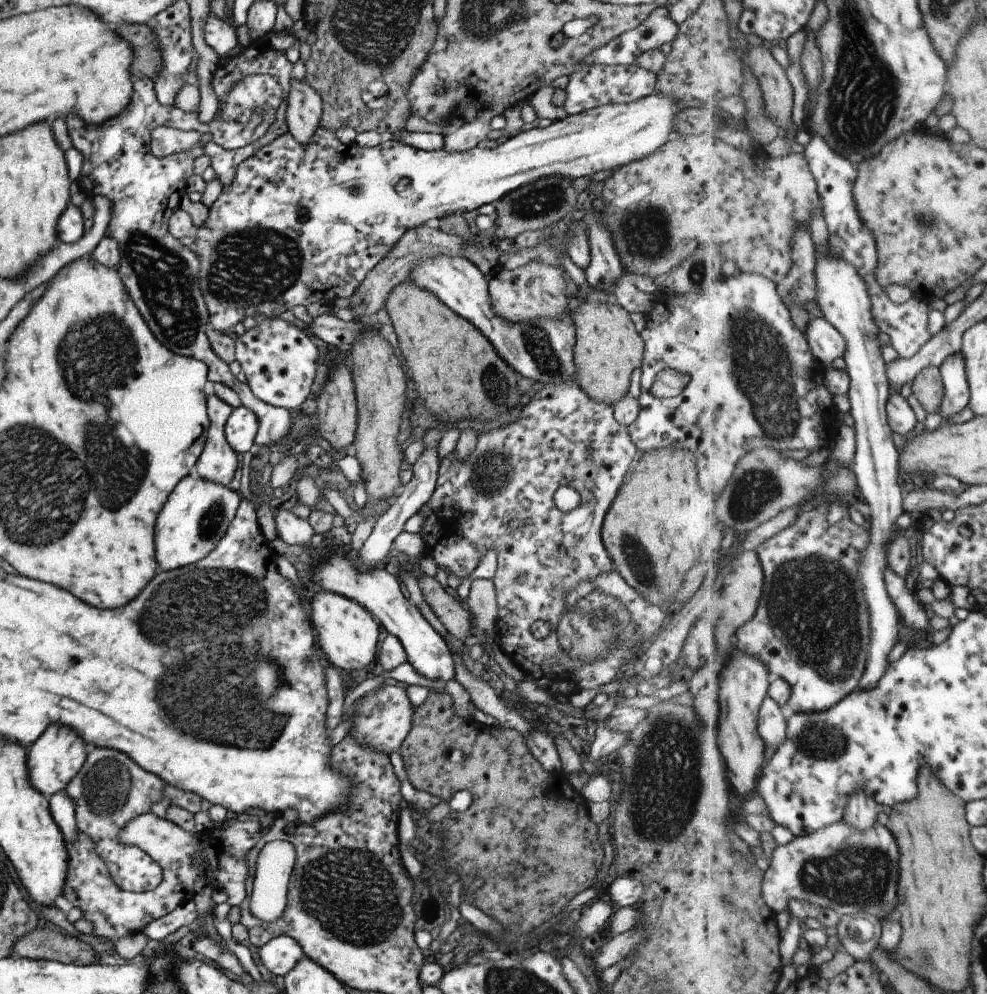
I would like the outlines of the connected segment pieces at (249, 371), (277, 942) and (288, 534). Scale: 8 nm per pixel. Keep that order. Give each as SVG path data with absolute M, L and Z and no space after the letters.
M259 317L251 329L241 336L234 336L234 360L239 363L241 372L247 379L250 392L263 403L273 407L293 410L311 394L311 384L316 385L315 368L319 350L305 334L289 322L278 317Z
M286 935L271 938L257 950L261 966L274 975L284 975L303 957L298 945Z
M284 507L275 517L276 536L288 545L303 545L314 535L308 520L302 520L297 514L291 514Z

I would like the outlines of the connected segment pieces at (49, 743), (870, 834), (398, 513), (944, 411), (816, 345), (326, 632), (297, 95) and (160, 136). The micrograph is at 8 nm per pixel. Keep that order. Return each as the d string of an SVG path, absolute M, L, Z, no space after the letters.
M53 724L26 750L28 784L30 788L39 792L43 797L49 798L67 787L71 778L77 774L83 765L85 758L83 742L73 732L69 732L69 728Z
M845 820L832 823L831 825L821 828L818 832L811 835L806 835L803 837L795 837L791 842L784 846L778 846L772 855L771 864L769 868L764 872L764 882L762 884L762 892L764 893L765 900L768 901L768 906L773 910L778 912L783 912L787 910L790 913L790 904L794 899L799 901L808 901L812 904L821 906L822 908L831 908L835 910L840 916L849 915L855 916L859 912L867 912L868 914L873 914L877 916L881 921L890 920L897 914L897 909L899 905L898 898L898 887L900 882L900 845L898 844L897 838L893 835L891 829L888 828L888 824L883 826L877 822L871 829L859 829L848 824Z
M435 428L426 432L421 439L426 448L425 452L423 452L421 456L419 456L419 459L411 466L411 471L413 473L411 480L409 480L407 484L403 484L399 494L391 500L391 504L388 506L387 510L377 517L373 530L371 530L371 534L369 534L367 540L363 542L361 549L355 552L357 554L356 558L359 560L359 564L361 564L361 570L363 570L363 568L375 569L375 566L377 566L377 564L387 556L388 552L393 549L393 540L395 540L395 537L403 531L405 521L418 512L431 497L438 476L439 461L437 459L437 443L442 435L443 431L440 433Z
M962 352L951 356L942 365L940 372L945 392L940 415L943 419L949 419L968 408L970 402L970 385Z
M825 317L811 320L806 330L809 347L817 362L828 369L837 358L844 358L847 353L847 342L843 334L832 326Z
M316 593L311 602L310 625L317 632L317 642L329 664L341 673L365 668L375 658L379 628L371 614L357 602L336 593Z
M292 78L284 113L288 134L299 145L307 145L315 130L322 126L324 107L319 94L315 93L304 81Z
M161 126L151 132L150 154L156 158L170 156L196 148L199 141L199 134L192 131L179 131Z

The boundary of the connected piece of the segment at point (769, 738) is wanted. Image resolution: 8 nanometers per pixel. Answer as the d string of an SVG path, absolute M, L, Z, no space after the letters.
M767 696L758 720L758 734L765 747L777 750L788 738L788 712Z

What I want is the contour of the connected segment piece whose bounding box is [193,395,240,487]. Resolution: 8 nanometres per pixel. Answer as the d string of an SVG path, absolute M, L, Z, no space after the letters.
M206 396L209 425L204 448L193 470L198 478L223 487L231 482L240 464L240 457L226 444L224 436L224 425L232 410L225 402L218 400L217 396Z

